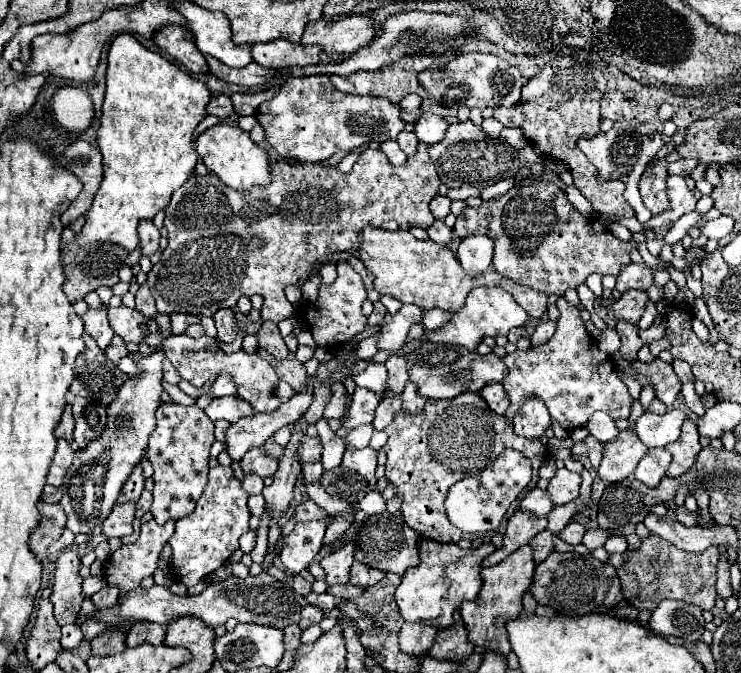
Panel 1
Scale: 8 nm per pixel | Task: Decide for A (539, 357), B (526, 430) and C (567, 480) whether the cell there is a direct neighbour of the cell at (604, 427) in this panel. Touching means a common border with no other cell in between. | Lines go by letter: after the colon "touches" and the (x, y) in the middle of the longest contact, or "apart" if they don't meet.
A: touches (598, 411)
B: apart
C: apart

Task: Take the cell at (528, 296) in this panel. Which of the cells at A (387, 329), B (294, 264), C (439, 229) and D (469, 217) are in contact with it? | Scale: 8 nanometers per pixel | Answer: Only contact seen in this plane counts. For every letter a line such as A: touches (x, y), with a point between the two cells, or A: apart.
A: touches (415, 304)
B: touches (362, 231)
C: touches (436, 242)
D: touches (519, 282)

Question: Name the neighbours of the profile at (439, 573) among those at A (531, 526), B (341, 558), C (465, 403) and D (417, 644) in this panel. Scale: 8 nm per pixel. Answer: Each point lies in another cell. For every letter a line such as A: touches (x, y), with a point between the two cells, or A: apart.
A: touches (486, 556)
B: apart
C: touches (438, 541)
D: touches (423, 623)

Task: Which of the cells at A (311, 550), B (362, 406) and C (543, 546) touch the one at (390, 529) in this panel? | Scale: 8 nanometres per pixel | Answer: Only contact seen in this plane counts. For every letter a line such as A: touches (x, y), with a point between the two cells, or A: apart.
A: apart
B: apart
C: apart

